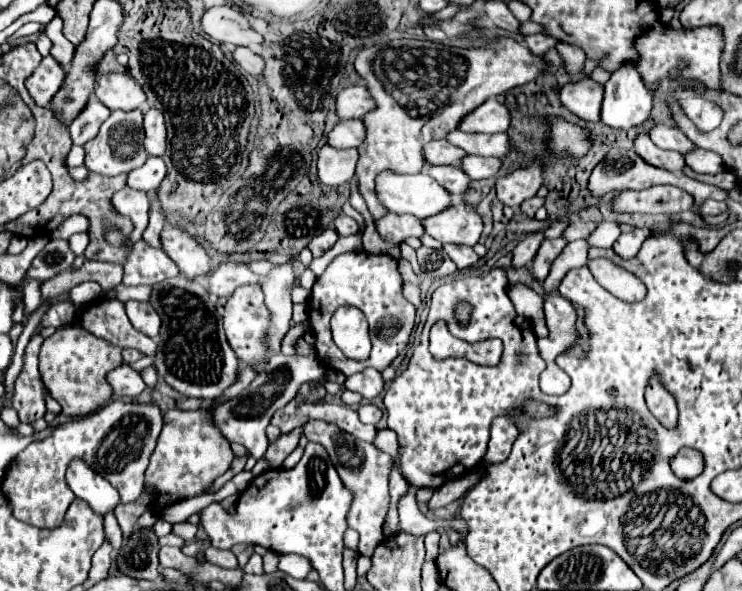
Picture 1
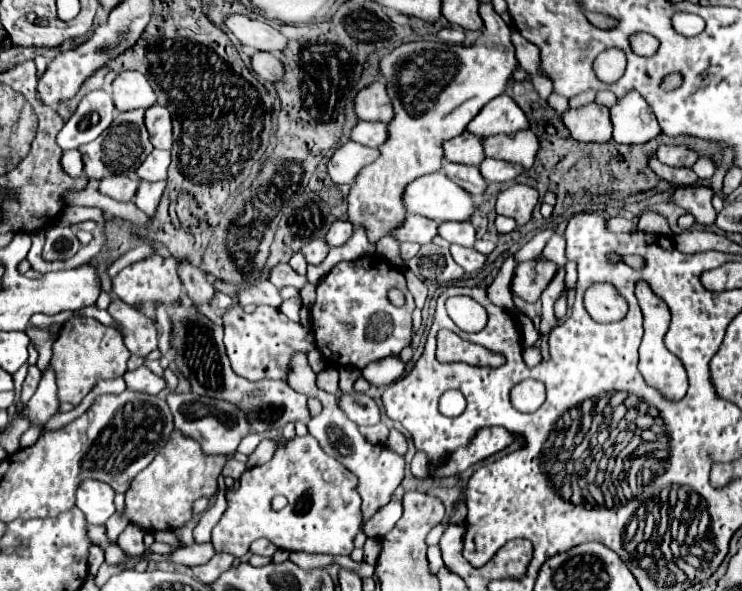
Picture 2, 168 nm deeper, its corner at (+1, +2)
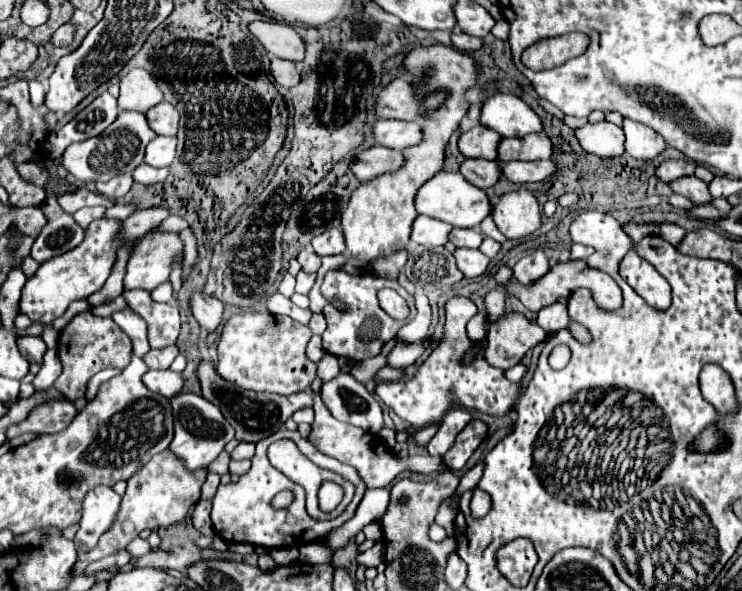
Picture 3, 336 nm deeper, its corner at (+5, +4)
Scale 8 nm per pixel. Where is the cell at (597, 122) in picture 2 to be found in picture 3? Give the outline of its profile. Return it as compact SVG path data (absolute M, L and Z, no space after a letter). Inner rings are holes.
M598 122L598 124L586 124L584 128L576 130L576 138L580 146L594 156L600 158L618 158L624 154L624 132L622 128Z

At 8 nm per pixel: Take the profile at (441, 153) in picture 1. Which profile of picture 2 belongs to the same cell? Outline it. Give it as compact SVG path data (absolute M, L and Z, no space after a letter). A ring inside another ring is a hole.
M462 132L460 136L446 140L442 144L442 148L444 148L444 160L450 160L450 162L478 166L484 160L482 138L478 138L470 132Z

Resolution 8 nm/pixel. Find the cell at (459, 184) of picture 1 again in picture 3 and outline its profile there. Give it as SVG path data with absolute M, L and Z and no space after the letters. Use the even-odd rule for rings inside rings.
M466 160L460 172L470 184L476 184L482 190L492 188L502 176L502 168L498 168L498 160Z

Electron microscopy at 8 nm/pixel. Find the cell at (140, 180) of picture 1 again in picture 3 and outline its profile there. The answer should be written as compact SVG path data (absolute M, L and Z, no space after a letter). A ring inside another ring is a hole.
M156 136L146 148L144 162L154 168L162 168L170 166L174 156L176 156L176 136Z

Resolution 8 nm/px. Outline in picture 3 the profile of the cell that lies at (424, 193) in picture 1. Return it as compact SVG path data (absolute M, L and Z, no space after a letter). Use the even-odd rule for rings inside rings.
M438 172L416 194L416 210L430 218L448 222L456 228L476 228L486 216L492 214L490 198L484 190L470 184L460 172Z

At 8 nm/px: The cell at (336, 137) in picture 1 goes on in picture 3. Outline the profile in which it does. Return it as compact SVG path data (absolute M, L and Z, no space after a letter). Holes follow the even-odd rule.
M376 120L374 124L376 142L394 150L406 150L422 140L422 124L420 122L404 122L404 120Z

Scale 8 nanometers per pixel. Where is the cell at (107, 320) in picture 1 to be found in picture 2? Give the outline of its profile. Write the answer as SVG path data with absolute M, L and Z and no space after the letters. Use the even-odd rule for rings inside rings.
M112 298L108 312L120 328L124 344L132 354L144 358L146 354L156 350L156 328L144 314L140 314L132 306L126 306L120 298Z

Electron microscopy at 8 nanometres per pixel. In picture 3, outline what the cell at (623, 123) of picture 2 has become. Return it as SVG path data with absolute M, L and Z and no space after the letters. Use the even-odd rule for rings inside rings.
M624 120L626 134L626 152L636 160L652 160L660 156L666 148L666 142L652 128L638 124L634 120Z

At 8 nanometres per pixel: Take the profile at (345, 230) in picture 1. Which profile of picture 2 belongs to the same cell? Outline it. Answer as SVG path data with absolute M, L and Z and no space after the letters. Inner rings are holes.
M336 220L326 234L326 242L330 246L340 246L352 236L352 232L354 232L354 226L350 226L348 220Z

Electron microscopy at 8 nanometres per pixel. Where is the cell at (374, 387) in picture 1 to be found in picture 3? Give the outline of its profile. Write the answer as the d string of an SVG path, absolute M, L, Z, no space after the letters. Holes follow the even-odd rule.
M398 342L392 348L392 352L388 354L388 364L394 368L408 368L424 354L424 350L426 350L426 346L422 342L414 342L414 344Z

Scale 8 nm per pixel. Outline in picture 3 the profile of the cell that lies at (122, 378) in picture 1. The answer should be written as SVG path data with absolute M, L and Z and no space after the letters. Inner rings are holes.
M148 370L144 376L144 386L166 398L174 398L176 394L182 392L184 376L182 372L172 372L172 370Z

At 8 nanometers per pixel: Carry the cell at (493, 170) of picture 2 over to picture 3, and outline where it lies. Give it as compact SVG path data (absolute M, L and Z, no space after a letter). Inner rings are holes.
M536 160L536 162L506 162L502 164L504 176L514 184L542 182L544 178L556 174L554 160Z

